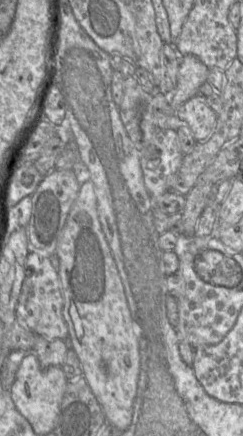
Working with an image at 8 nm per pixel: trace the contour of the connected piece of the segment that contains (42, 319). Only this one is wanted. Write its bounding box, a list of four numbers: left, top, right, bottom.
[16,251,68,339]

